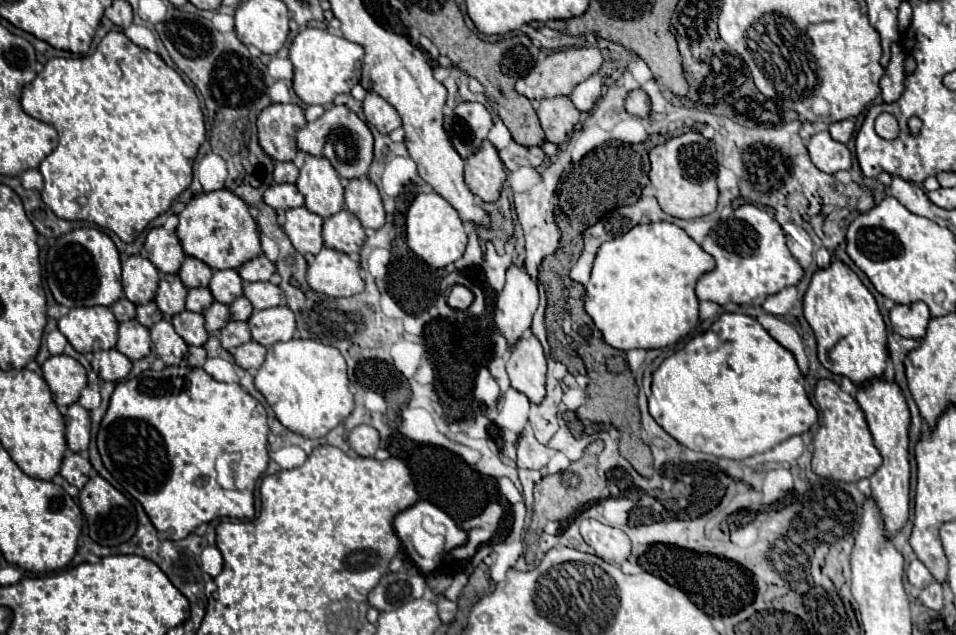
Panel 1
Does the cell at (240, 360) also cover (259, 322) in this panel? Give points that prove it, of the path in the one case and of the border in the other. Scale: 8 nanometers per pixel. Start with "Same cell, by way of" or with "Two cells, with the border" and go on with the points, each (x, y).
Two cells, with the border (252, 339), (255, 342), (261, 344), (261, 346), (267, 347)

